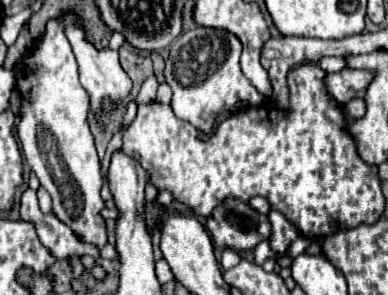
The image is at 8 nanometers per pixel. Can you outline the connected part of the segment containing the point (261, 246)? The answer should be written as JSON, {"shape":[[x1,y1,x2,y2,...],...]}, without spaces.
{"shape":[[263,240,263,242,259,242,257,246,255,246,255,250,253,250,253,260,261,266,269,256,273,256,273,252,271,252,271,248,269,248,269,244,267,244,267,240]]}

